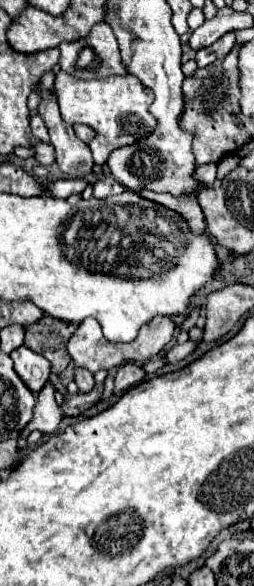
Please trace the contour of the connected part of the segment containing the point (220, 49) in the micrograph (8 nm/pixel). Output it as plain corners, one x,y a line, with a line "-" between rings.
229,31
227,35
223,35
223,39
219,39
219,41
215,41
213,45
209,45
209,47
203,47
203,49
199,49
197,51
197,65
199,67
207,67
207,65
211,65
213,61
217,61
217,59
221,59
223,55
227,55
227,51
231,51
231,47
235,45
235,31

